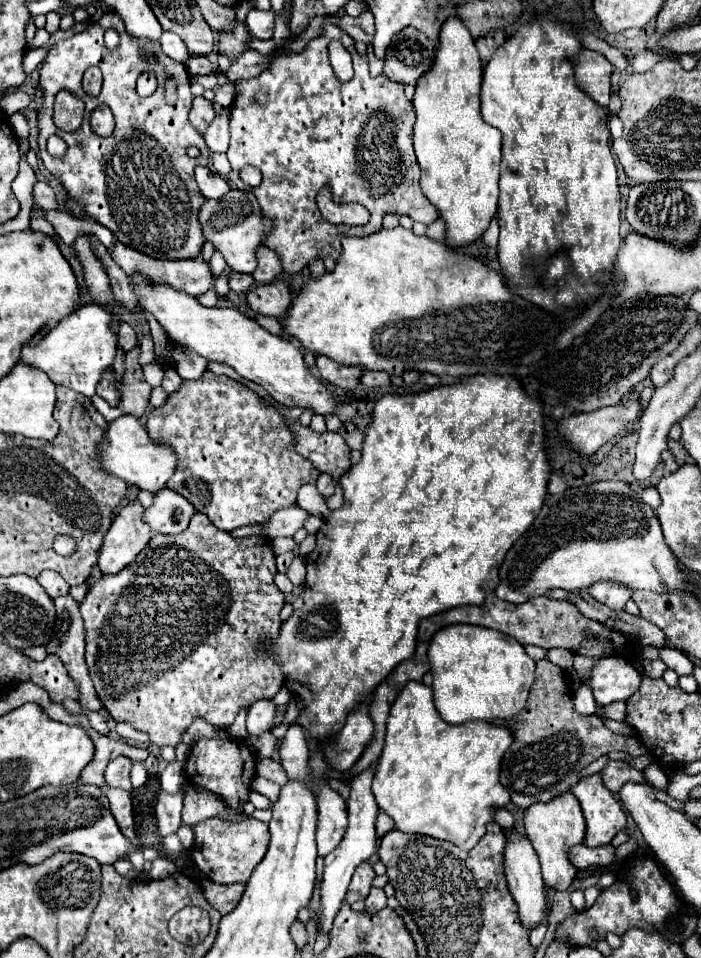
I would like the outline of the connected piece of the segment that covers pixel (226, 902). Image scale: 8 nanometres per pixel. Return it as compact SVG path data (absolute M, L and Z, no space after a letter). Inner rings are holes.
M202 883L202 891L204 891L204 897L206 901L216 909L220 911L222 915L230 913L236 909L236 905L240 903L242 899L242 893L244 893L244 883L240 885L218 885L218 883Z

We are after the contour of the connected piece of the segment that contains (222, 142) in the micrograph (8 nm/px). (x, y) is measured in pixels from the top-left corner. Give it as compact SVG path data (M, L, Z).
M224 107L224 111L220 115L216 115L214 123L206 129L204 139L206 139L208 149L212 153L226 153L228 151L228 143L230 143L228 123L230 123L230 107Z

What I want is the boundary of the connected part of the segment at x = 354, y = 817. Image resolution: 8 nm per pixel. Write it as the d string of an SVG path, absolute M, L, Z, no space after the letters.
M376 765L362 771L362 775L358 775L352 781L350 801L348 801L348 829L346 829L346 835L344 835L342 843L330 855L324 857L324 873L322 873L322 883L320 883L320 911L316 915L316 931L320 931L320 933L330 933L332 921L334 921L336 913L340 911L340 907L344 905L344 897L346 897L348 883L350 883L350 877L352 877L354 869L360 863L368 861L378 849L378 843L376 843L378 837L376 837L376 827L374 827L378 807L376 807L372 791L370 791L374 769L376 769Z

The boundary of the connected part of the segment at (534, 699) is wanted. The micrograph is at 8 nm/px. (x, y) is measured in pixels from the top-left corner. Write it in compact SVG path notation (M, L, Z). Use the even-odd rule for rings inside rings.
M548 659L536 661L536 681L530 689L528 703L514 717L514 721L508 719L490 723L504 725L514 735L514 741L500 763L500 783L510 793L510 801L522 809L570 791L570 787L578 783L580 771L610 751L624 751L632 757L648 753L648 749L636 737L612 733L596 715L578 715L572 705L572 689L566 671Z

